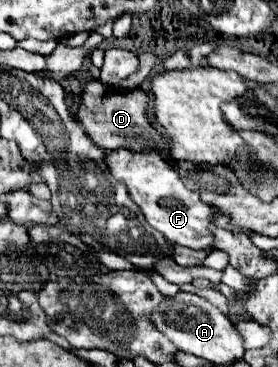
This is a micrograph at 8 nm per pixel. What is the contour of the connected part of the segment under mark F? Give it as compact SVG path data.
M117 148L107 152L103 160L111 176L127 186L131 200L141 208L145 220L169 242L193 250L205 250L211 246L211 234L207 234L207 226L211 226L211 216L215 214L215 210L203 204L199 200L199 194L195 194L183 184L179 174L159 152L131 152L127 148Z

